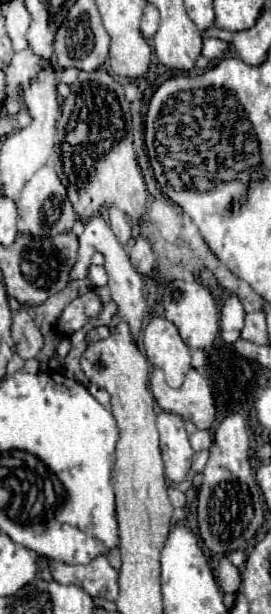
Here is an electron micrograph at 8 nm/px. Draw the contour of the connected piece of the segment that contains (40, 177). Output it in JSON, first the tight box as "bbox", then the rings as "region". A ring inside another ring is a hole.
{"bbox":[17,166,77,236],"region":[[[43,166],[41,170],[37,170],[35,176],[23,186],[21,196],[17,200],[17,210],[19,210],[17,230],[21,234],[31,236],[57,236],[61,232],[71,230],[73,222],[77,220],[77,214],[73,212],[73,206],[69,204],[67,198],[67,188],[61,184],[55,168],[51,166]]]}

